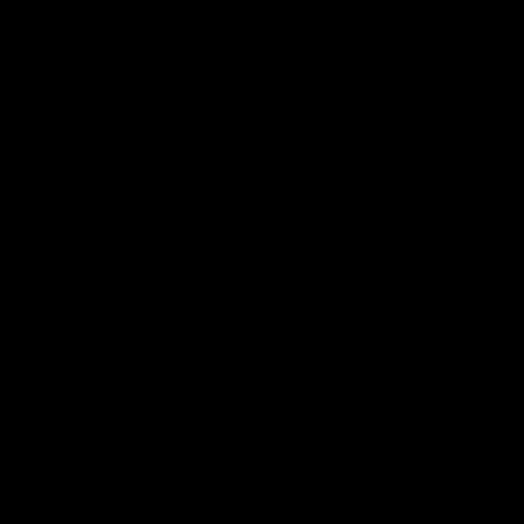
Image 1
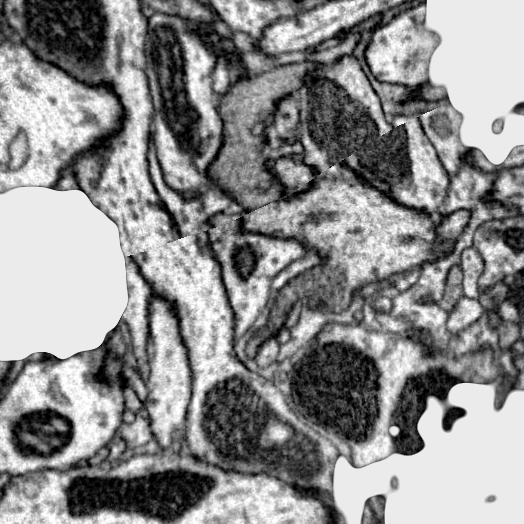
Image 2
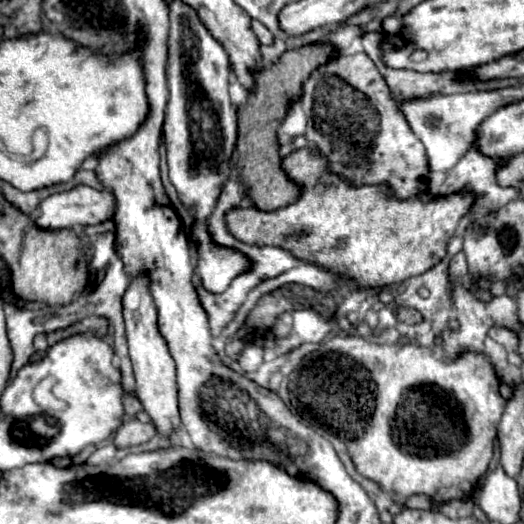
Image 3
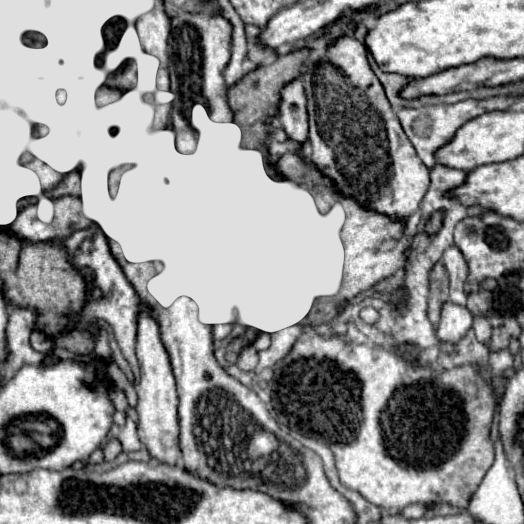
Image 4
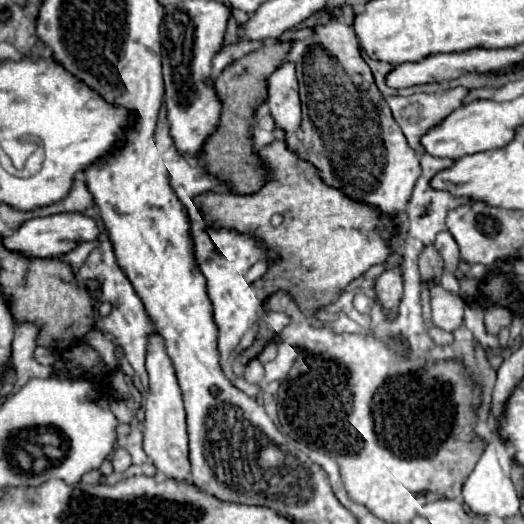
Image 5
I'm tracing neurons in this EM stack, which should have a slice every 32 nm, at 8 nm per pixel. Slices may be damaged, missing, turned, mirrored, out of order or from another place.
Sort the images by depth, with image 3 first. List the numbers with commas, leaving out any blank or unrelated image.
3, 2, 4, 5

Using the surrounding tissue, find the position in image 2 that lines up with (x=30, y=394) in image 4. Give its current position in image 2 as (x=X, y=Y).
(x=35, y=392)

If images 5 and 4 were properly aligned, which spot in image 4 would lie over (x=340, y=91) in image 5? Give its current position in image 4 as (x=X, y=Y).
(x=348, y=104)

